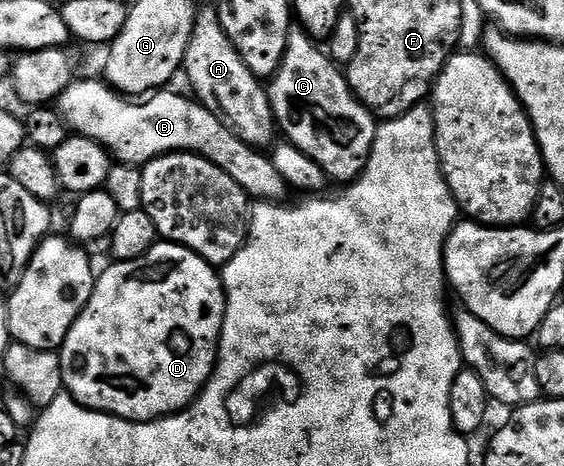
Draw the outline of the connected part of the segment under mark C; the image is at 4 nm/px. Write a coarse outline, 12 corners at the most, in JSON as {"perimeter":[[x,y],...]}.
{"perimeter":[[306,32],[267,97],[332,181],[359,179],[376,117]]}

